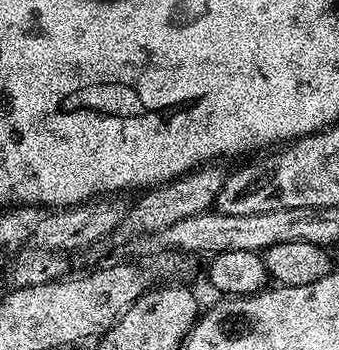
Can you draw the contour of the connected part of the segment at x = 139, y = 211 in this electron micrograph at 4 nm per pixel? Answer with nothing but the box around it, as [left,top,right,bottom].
[112,161,226,244]

